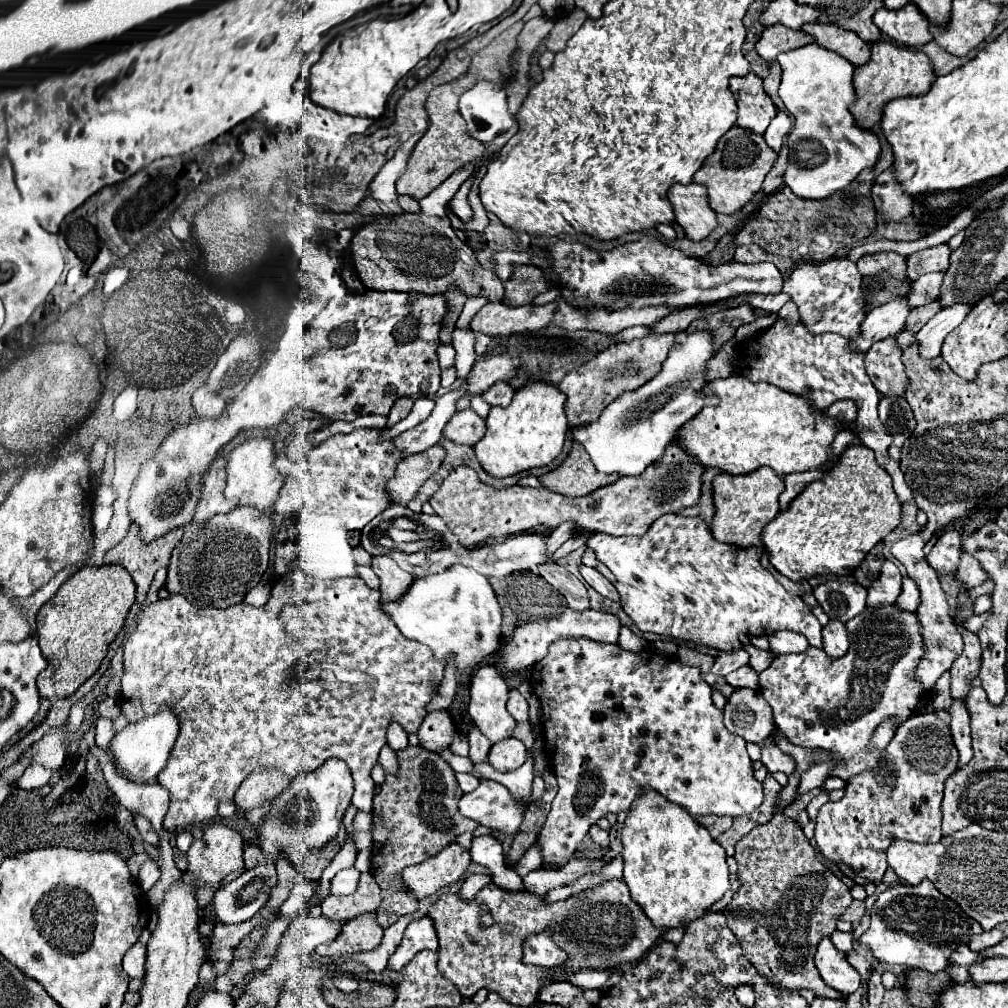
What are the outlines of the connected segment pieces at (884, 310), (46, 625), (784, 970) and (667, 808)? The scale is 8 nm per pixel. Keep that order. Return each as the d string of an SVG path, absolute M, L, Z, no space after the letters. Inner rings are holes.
M901 297L901 299L895 299L891 303L871 309L859 327L861 331L859 337L851 339L851 345L849 345L851 351L867 351L875 341L901 333L903 323L911 311L911 307L907 309L905 303L907 303L905 297Z
M121 565L81 567L73 573L37 613L37 635L49 667L39 673L41 697L69 697L101 665L109 645L123 629L125 617L135 603L135 583Z
M783 813L773 815L773 819L765 825L755 827L747 837L743 837L735 845L735 861L738 865L739 891L733 895L731 903L725 907L723 915L727 915L729 929L739 937L743 953L747 959L765 975L771 983L779 983L785 989L811 989L817 997L843 999L835 995L835 991L823 987L819 973L813 965L813 955L819 941L835 931L835 925L851 905L849 887L841 883L815 855L809 839L803 835L803 829L787 819Z
M651 789L639 795L639 801L633 803L633 809L629 811L623 825L621 841L623 841L623 863L625 863L623 881L631 891L631 899L661 931L675 927L687 929L687 925L695 919L701 919L705 911L713 903L717 903L731 885L725 861L725 849L709 835L705 827L701 827L677 803L667 803L667 799L663 799L659 793Z

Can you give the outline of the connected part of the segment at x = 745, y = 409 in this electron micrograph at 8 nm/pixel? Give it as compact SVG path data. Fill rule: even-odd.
M743 375L709 381L705 391L715 393L719 405L705 407L689 419L677 433L677 441L705 467L719 467L731 475L751 473L763 465L769 465L781 477L795 471L825 469L831 459L835 435L851 429L847 421L813 409L809 399L787 393L765 381L747 381Z

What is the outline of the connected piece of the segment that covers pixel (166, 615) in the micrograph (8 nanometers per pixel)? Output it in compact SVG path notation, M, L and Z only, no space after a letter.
M289 565L287 567L290 568L289 572L287 572L287 568L285 575L279 575L274 582L276 584L272 586L269 601L259 609L255 609L247 603L237 603L237 605L231 605L227 609L195 607L183 595L171 595L167 599L159 599L159 601L151 603L149 607L145 607L139 613L137 629L133 635L129 635L129 639L125 643L125 649L123 649L125 651L123 653L125 675L121 679L121 683L123 683L121 705L127 699L143 697L141 709L125 709L123 715L127 717L127 721L135 723L147 715L159 713L163 703L169 703L169 705L173 703L175 715L177 715L179 725L181 725L181 731L179 731L179 737L177 737L175 747L171 751L171 757L167 761L167 767L157 775L159 785L163 785L171 795L171 807L163 819L165 829L177 829L177 827L181 829L181 827L187 827L191 823L201 823L201 821L213 819L217 815L219 803L231 801L237 787L253 771L271 767L271 769L283 771L289 779L293 779L295 775L305 775L309 771L315 771L315 767L319 767L329 757L337 757L337 759L343 759L347 763L347 767L353 775L353 781L355 781L353 805L359 811L371 813L371 803L373 803L373 795L375 795L375 781L371 779L371 769L377 763L381 747L387 743L385 731L387 731L389 723L393 723L393 721L399 723L407 733L417 731L419 723L425 717L425 707L431 701L431 693L443 679L443 663L433 657L429 647L425 647L417 641L409 641L401 635L401 631L395 627L395 623L391 619L387 619L387 613L383 613L381 601L379 601L379 591L369 589L363 583L363 579L359 579L359 577L335 577L329 581L319 581L319 579L313 579L311 575L305 575L301 569L295 569Z

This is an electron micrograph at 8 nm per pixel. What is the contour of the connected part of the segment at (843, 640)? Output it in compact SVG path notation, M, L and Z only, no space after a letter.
M829 621L823 627L823 651L831 657L831 659L839 659L845 655L847 647L849 647L849 639L847 639L847 629L843 627L841 621Z

